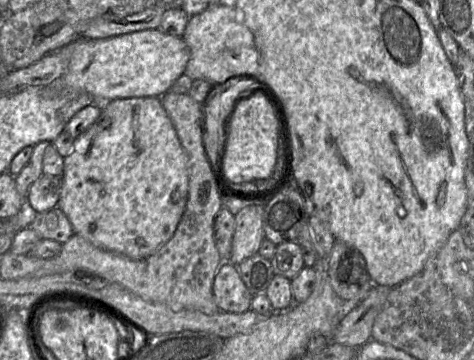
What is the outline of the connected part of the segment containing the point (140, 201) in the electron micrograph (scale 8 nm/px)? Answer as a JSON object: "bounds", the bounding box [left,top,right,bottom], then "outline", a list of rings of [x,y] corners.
{"bounds":[57,97,188,260],"outline":[[[158,97],[115,99],[101,104],[97,121],[75,138],[71,152],[64,158],[61,178],[57,207],[70,221],[74,234],[135,260],[154,255],[172,238],[188,200],[188,157]]]}

